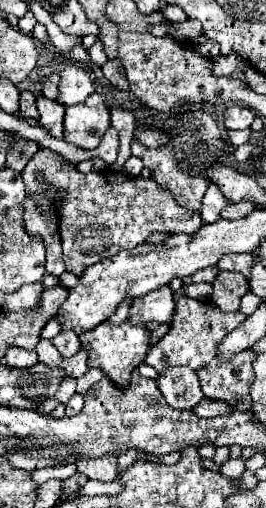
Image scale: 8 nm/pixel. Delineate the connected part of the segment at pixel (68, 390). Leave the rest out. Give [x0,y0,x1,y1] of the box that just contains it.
[54,376,76,405]

